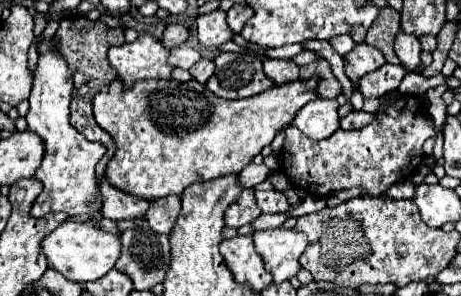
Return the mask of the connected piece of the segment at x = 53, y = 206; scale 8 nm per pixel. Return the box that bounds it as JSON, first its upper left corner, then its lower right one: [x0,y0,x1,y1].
[26,40,106,218]

